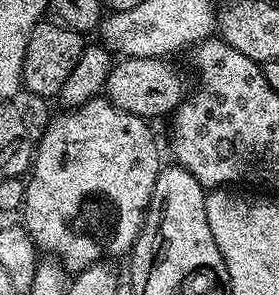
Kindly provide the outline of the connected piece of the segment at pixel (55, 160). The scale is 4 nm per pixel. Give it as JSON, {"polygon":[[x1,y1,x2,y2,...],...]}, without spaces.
{"polygon":[[107,97,91,98,67,113,65,118,54,119,40,138,32,179,23,187,22,226,37,251,45,250,48,253,45,255,59,260,65,271,79,272,97,265,103,254,127,255,131,251,144,225,144,214,148,211,162,161,156,138,148,127,151,125,138,115,118,108]]}

